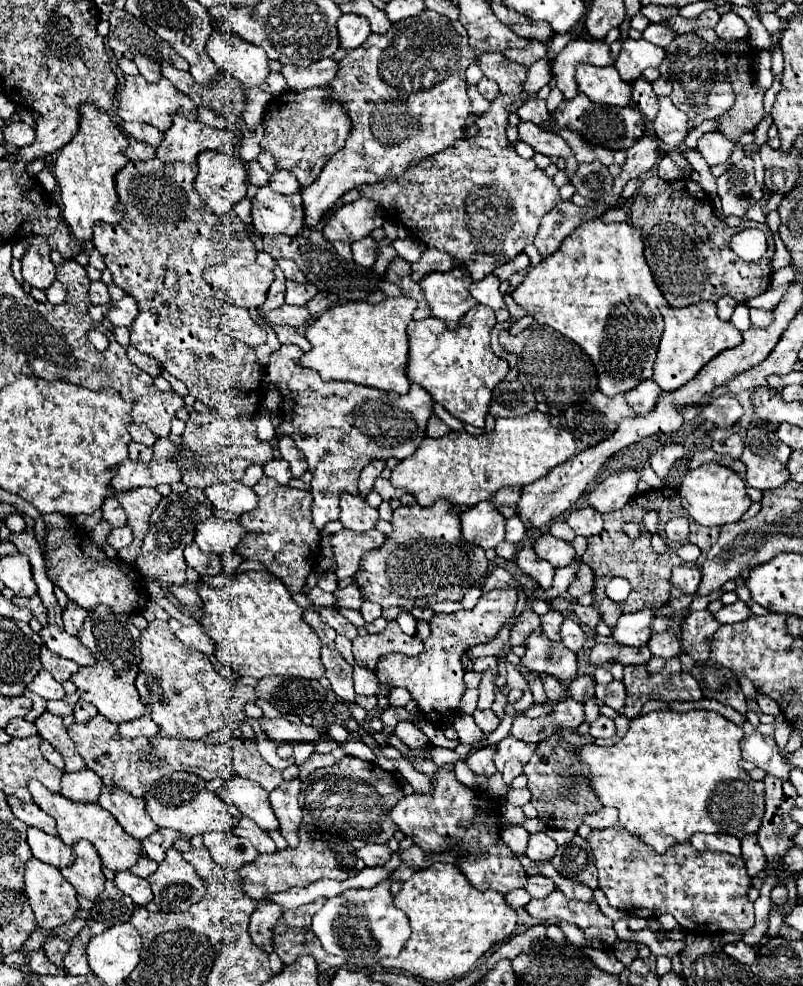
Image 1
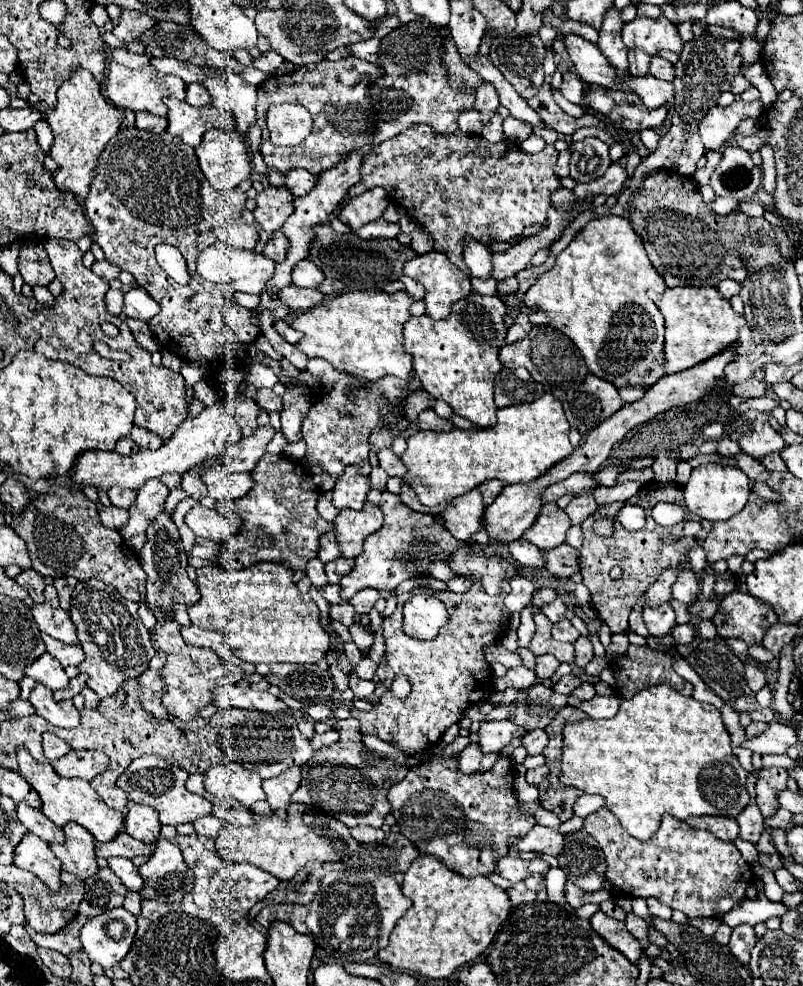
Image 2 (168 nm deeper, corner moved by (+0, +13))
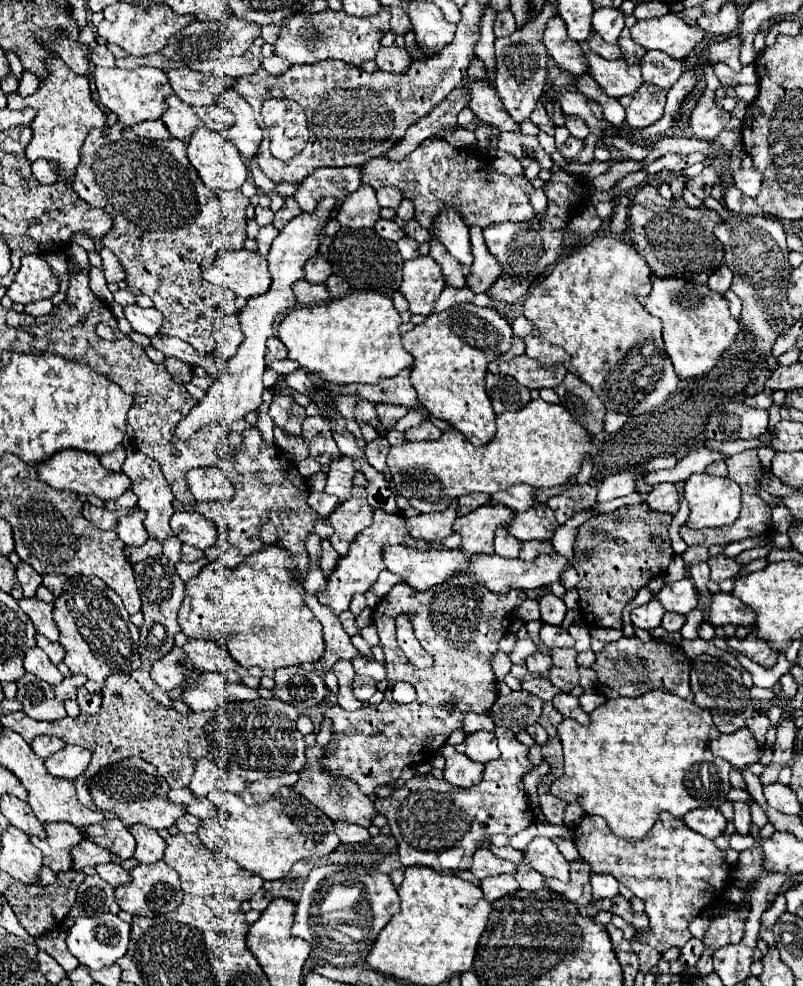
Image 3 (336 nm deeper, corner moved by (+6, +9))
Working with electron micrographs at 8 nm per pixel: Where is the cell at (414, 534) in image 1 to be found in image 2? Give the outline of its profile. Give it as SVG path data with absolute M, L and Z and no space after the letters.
M390 491L382 493L380 509L384 513L382 529L366 537L364 551L356 557L354 569L340 581L344 599L352 599L360 589L366 587L378 591L394 591L406 579L434 577L446 583L456 579L456 573L448 569L448 555L456 553L456 549L464 549L464 543L456 541L452 533L446 531L446 525L442 525L442 519L438 515L412 511L402 503L400 495L394 495Z

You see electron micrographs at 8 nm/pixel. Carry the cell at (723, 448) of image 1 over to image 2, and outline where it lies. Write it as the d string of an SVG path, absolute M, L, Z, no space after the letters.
M722 437L722 439L718 439L716 443L718 443L718 449L716 449L716 451L718 451L720 455L724 455L724 457L740 453L740 447L738 447L736 441L732 441L730 437Z

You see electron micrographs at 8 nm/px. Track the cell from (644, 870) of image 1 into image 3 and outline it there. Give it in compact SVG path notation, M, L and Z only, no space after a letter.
M660 813L658 821L642 841L626 841L610 833L610 827L602 817L584 815L580 825L574 829L574 845L582 859L586 859L596 873L610 873L622 881L636 897L646 903L648 931L638 931L618 915L612 915L611 922L624 933L626 941L642 941L658 949L658 953L668 951L670 947L682 949L692 937L688 923L710 905L714 893L722 893L730 885L732 869L724 863L722 851L714 841L686 829L682 819L672 817L670 813Z

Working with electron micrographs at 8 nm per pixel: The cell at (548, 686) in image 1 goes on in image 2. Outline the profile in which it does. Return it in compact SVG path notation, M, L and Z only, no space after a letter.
M542 655L542 657L536 657L536 675L538 679L550 679L554 675L554 671L558 669L558 661L554 659L554 655Z

